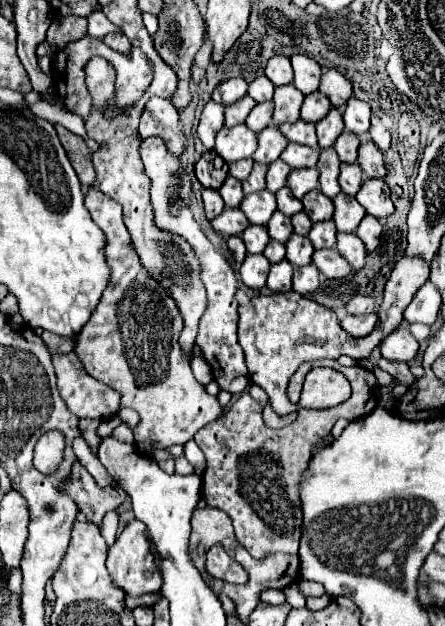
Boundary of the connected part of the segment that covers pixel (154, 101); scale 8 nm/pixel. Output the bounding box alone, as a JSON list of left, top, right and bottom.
[139,97,187,158]

